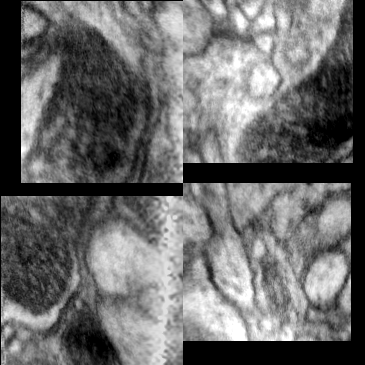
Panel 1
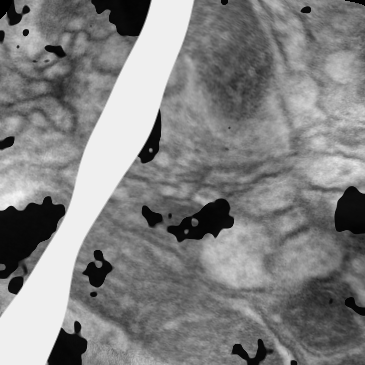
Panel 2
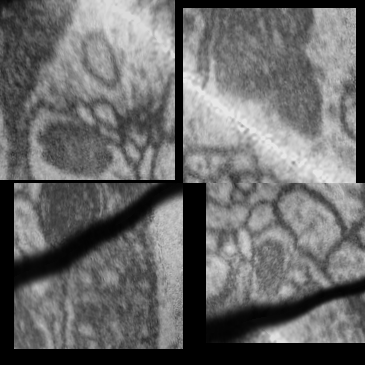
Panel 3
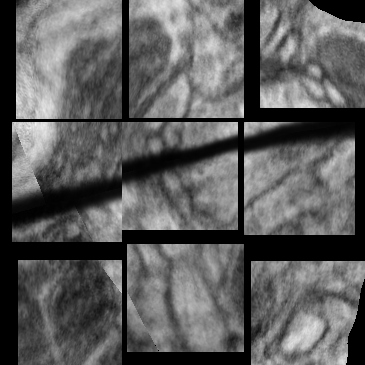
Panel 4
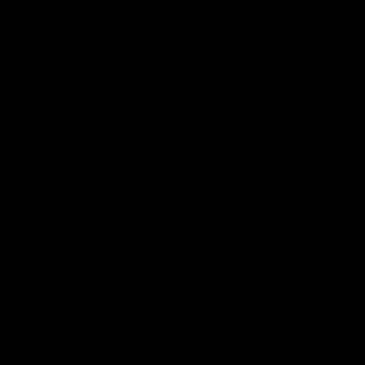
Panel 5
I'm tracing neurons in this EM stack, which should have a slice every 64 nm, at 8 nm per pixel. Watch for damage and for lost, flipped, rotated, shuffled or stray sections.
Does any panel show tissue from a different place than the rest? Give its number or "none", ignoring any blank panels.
none

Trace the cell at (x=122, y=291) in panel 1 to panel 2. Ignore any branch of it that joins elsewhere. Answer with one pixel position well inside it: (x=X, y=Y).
(x=238, y=249)

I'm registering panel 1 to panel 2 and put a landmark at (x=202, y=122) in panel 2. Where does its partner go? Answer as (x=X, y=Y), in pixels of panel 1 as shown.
(x=233, y=125)

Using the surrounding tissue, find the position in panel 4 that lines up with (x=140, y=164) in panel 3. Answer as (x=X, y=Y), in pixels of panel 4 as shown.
(x=287, y=30)

